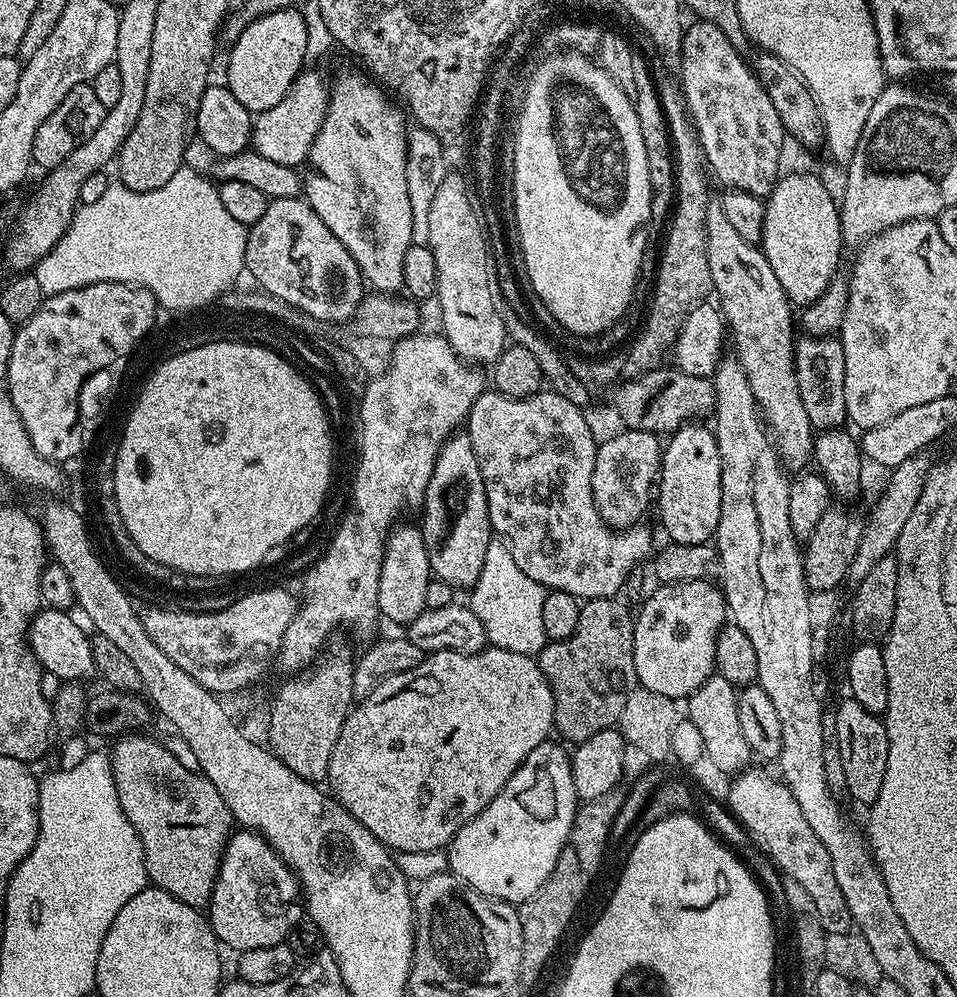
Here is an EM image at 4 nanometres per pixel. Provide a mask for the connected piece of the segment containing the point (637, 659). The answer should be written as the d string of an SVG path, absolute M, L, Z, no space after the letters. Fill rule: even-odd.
M707 579L660 584L634 616L634 666L639 687L680 702L713 675L716 636L726 623L724 593Z

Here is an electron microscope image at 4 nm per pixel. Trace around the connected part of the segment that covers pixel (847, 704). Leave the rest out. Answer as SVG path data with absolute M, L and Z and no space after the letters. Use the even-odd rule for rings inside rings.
M845 698L840 708L835 709L835 714L847 795L853 796L863 806L870 806L878 798L878 790L882 790L882 778L886 778L888 731L877 713L866 711L857 700L851 698Z

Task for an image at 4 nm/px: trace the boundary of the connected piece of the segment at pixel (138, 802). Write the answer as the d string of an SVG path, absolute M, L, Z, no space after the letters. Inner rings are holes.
M125 734L110 749L118 802L140 839L149 881L155 887L166 890L166 894L178 898L178 902L186 902L186 906L207 909L216 885L220 860L224 856L224 847L234 831L232 815L226 802L222 802L222 794L214 790L203 774L191 767L188 769L166 745L144 735L148 734Z

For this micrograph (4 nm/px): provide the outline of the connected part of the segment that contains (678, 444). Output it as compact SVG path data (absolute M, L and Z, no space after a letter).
M686 422L677 432L667 437L660 458L658 504L660 520L668 531L667 539L674 544L706 544L716 535L718 518L722 514L722 466L718 454L716 433L704 422Z

